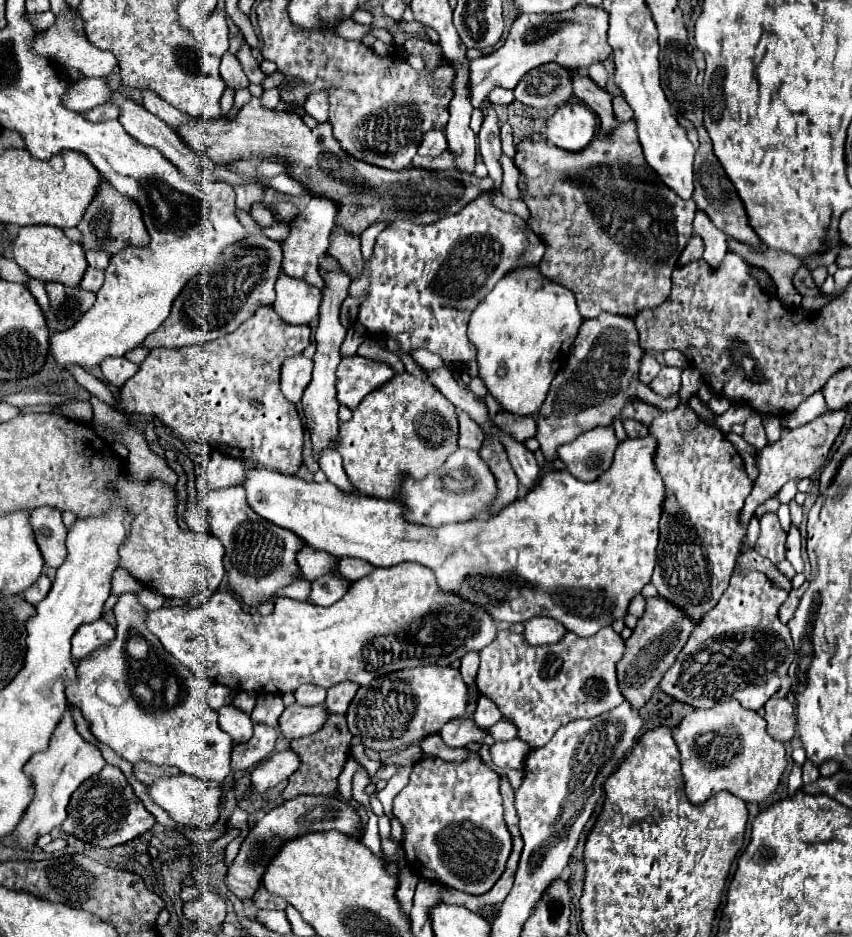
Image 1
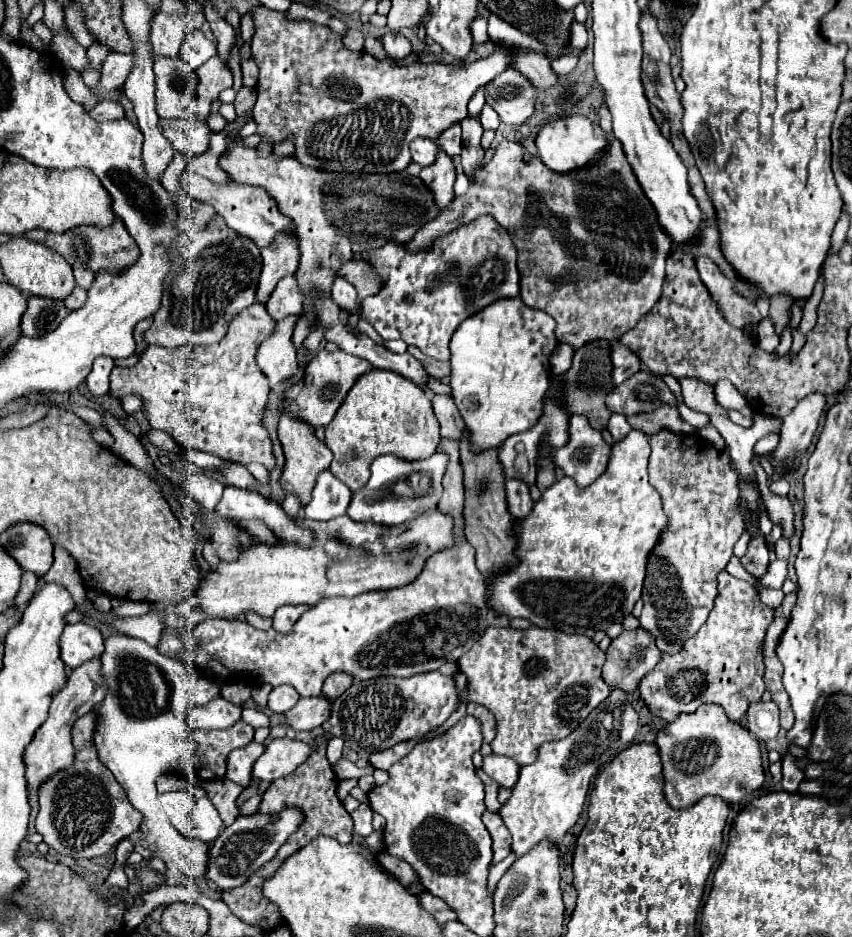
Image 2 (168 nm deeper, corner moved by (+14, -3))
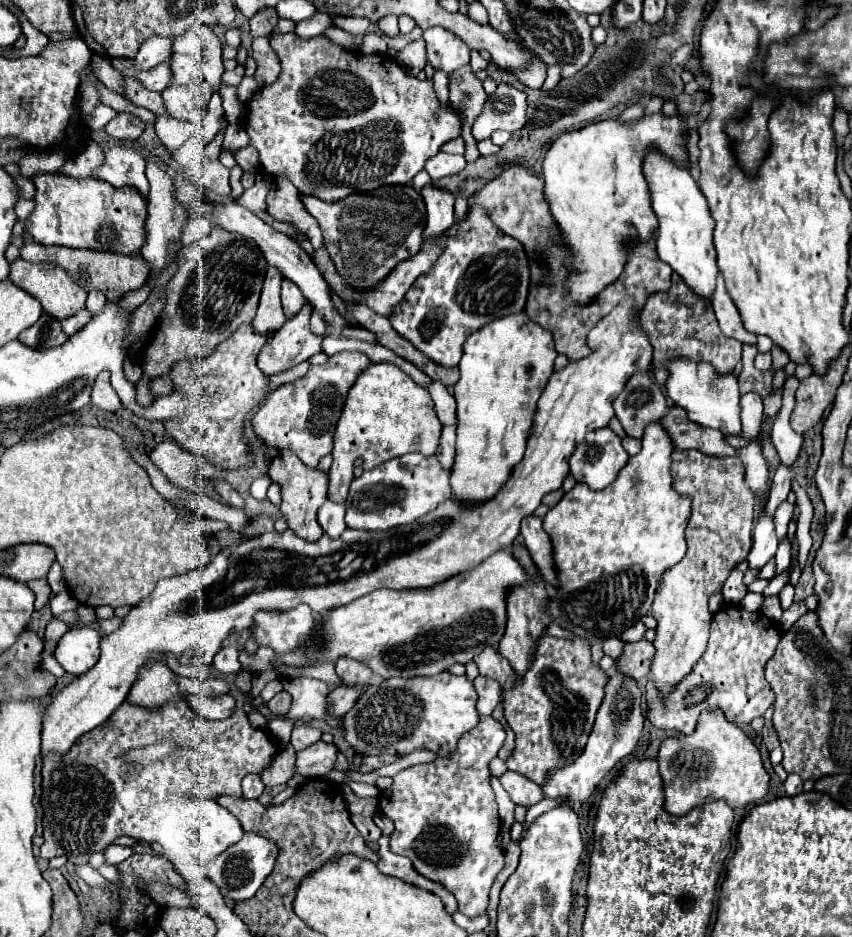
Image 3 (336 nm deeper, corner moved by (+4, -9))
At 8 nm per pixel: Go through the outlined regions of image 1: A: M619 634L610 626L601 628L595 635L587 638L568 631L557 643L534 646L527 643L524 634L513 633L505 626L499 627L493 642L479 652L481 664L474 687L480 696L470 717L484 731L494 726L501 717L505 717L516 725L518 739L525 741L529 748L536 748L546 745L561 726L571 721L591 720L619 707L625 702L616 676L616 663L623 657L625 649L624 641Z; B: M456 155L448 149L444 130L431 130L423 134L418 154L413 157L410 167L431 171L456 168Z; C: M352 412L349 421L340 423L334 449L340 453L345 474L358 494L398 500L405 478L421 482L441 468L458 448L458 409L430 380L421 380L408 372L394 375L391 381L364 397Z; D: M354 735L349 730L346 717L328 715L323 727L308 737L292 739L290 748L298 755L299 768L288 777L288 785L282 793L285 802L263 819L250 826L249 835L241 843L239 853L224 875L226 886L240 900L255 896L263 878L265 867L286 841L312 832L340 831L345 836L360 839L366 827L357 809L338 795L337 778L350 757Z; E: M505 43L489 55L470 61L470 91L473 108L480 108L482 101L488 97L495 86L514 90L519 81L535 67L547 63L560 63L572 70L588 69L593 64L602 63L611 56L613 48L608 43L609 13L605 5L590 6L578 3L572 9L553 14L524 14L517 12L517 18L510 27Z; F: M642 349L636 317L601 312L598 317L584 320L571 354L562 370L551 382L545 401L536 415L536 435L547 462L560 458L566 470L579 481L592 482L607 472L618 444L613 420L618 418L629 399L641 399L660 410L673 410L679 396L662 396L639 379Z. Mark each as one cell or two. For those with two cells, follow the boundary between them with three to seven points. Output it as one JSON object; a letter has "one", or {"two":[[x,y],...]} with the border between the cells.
{"A":{"two":[[480,695],[484,694],[502,716]]},"B":{"two":[[447,147],[435,156],[418,154]]},"C":"one","D":{"two":[[337,794],[304,793],[295,798],[285,800]]},"E":"one","F":{"two":[[611,424],[596,425],[583,431],[572,440],[564,442],[556,450],[558,457]]}}

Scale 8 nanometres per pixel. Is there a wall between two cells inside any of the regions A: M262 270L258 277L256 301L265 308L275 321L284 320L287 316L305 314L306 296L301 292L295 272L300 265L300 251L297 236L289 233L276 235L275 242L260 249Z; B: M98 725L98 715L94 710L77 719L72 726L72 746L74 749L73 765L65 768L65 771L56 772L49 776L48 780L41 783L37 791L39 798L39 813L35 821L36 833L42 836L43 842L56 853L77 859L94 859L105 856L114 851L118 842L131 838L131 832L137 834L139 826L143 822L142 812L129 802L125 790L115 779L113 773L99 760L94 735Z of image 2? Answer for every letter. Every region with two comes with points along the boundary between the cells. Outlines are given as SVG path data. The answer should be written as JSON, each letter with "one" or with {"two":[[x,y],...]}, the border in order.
{"A":{"two":[[294,275],[285,275],[274,286],[264,304]]},"B":"one"}

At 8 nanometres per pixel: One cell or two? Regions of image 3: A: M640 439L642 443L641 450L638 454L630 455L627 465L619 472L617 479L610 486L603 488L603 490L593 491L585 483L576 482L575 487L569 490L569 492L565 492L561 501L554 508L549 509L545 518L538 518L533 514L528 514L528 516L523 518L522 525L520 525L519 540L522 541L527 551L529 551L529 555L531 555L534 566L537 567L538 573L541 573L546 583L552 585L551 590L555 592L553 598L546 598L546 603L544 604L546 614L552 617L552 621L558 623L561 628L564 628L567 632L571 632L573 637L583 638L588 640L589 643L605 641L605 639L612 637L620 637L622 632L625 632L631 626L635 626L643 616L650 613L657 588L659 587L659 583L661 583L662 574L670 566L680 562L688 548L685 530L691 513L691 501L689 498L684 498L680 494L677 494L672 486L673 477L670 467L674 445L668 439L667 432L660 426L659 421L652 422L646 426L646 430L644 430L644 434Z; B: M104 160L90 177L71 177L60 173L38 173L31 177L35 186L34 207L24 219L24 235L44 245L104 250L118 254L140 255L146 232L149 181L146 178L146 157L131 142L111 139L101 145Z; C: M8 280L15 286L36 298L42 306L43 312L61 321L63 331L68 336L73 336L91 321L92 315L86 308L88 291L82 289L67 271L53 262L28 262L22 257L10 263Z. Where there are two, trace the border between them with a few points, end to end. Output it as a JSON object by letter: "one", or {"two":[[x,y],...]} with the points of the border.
{"A":{"two":[[542,518],[542,529],[548,536],[552,548],[555,581],[551,584]]},"B":{"two":[[90,177],[108,181],[116,187],[132,187],[145,201]]},"C":{"two":[[85,307],[77,313],[59,320]]}}

